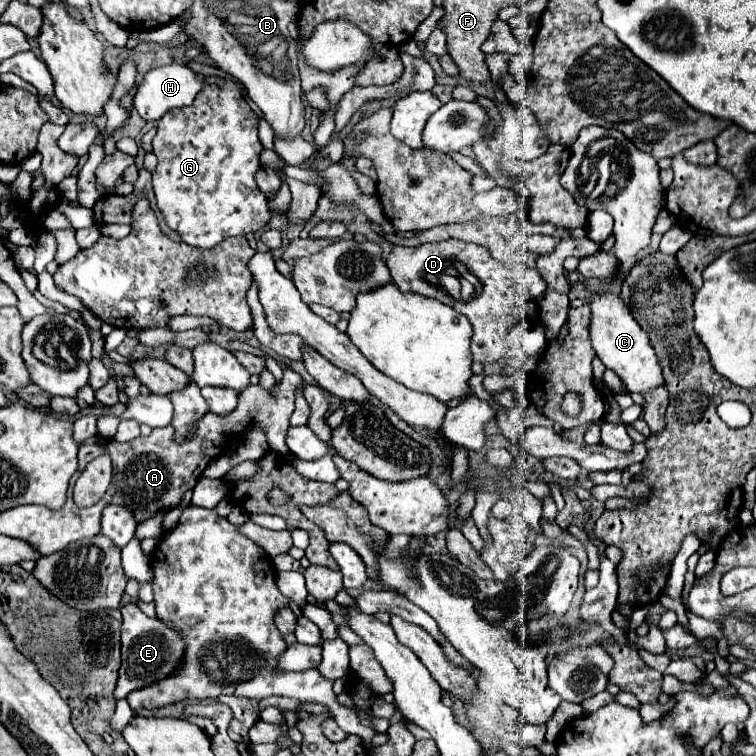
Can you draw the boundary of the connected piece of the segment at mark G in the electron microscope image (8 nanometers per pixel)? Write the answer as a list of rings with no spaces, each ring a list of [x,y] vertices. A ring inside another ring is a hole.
[[[206,76],[204,78],[204,88],[198,92],[198,96],[194,98],[194,102],[190,106],[184,106],[184,108],[174,108],[170,112],[166,112],[160,120],[158,120],[158,132],[154,136],[154,154],[158,156],[158,166],[156,170],[152,172],[152,182],[154,182],[154,192],[156,192],[156,200],[158,200],[158,208],[164,216],[164,222],[176,230],[180,234],[180,238],[190,244],[190,246],[196,246],[196,248],[214,248],[218,246],[220,242],[230,236],[246,236],[250,232],[258,232],[262,230],[268,222],[270,222],[270,210],[268,210],[268,200],[264,196],[264,192],[256,186],[256,172],[262,168],[260,166],[260,152],[264,150],[260,138],[258,138],[258,116],[250,110],[250,106],[246,104],[246,100],[242,98],[242,92],[238,88],[238,84],[228,78],[228,76]]]

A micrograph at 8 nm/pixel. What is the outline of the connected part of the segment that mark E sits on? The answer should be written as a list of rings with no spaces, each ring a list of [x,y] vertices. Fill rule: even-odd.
[[[126,604],[122,608],[122,628],[120,628],[120,642],[122,642],[122,666],[118,670],[118,682],[114,688],[114,698],[122,700],[126,698],[132,690],[140,690],[146,688],[150,684],[156,684],[168,676],[172,676],[182,660],[184,660],[184,650],[186,644],[182,640],[182,636],[166,626],[162,620],[158,618],[148,618],[138,604]]]

